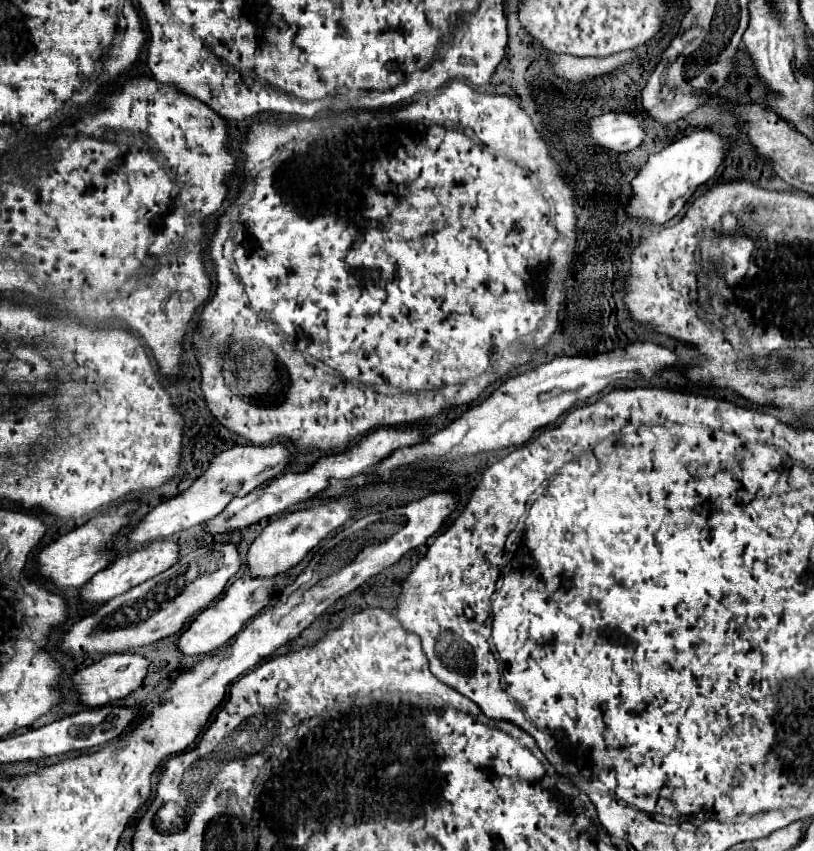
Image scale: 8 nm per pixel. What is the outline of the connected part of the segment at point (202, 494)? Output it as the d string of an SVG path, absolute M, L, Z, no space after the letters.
M270 443L270 445L234 445L222 453L218 453L208 469L180 495L168 499L166 503L160 503L154 507L142 523L130 533L130 539L144 545L156 539L166 539L174 533L180 533L184 529L196 527L206 523L208 519L216 517L234 497L244 497L262 483L270 481L272 477L280 475L284 469L288 469L288 457L290 447L284 443Z

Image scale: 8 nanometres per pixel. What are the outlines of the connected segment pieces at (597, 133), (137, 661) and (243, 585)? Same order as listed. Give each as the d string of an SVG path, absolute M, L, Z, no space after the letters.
M614 111L594 117L588 125L588 133L594 145L614 153L632 151L644 139L644 131L640 129L632 115Z
M124 651L124 653L110 653L106 657L102 657L98 663L78 671L72 677L72 685L74 689L80 693L80 701L88 707L104 707L116 699L122 699L126 695L130 695L132 691L136 691L144 677L148 675L150 669L150 659L132 651Z
M242 575L224 591L224 595L218 601L214 601L210 607L206 607L192 621L192 625L182 633L182 637L178 641L178 649L184 655L206 655L206 653L216 651L218 647L228 643L242 629L242 625L246 625L250 619L254 619L270 603L272 589L274 589L274 577L256 579L252 575Z

